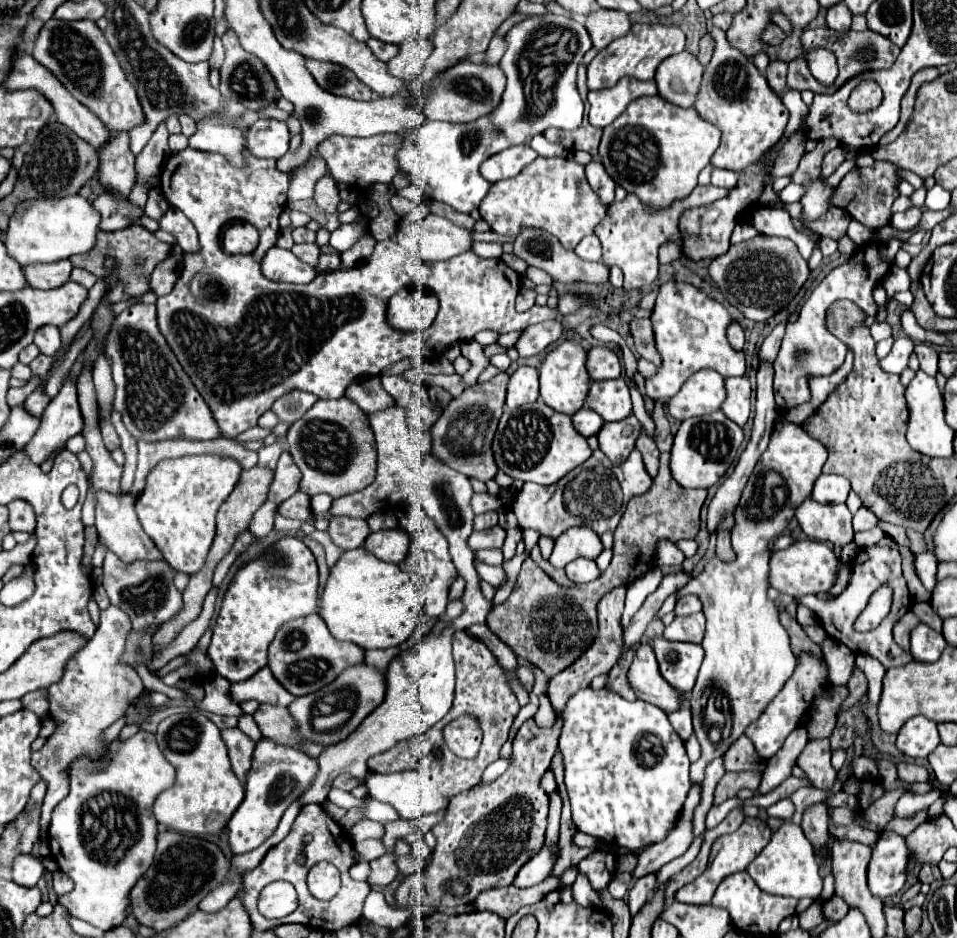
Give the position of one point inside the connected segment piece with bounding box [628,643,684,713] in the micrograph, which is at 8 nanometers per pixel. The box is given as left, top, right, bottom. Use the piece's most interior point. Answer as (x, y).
(643, 675)

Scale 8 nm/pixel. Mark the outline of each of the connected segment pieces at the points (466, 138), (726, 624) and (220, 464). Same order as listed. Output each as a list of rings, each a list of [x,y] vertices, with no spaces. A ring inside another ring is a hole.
[[[534,15],[518,23],[516,27],[512,27],[506,35],[506,43],[508,47],[500,61],[500,67],[504,69],[508,77],[508,85],[496,111],[486,117],[480,117],[478,121],[464,123],[464,125],[444,123],[444,121],[426,121],[408,139],[404,139],[400,151],[396,153],[398,169],[402,175],[410,179],[410,183],[418,185],[428,199],[442,201],[460,213],[472,213],[474,209],[478,209],[480,201],[488,195],[490,183],[482,179],[478,171],[482,161],[486,161],[494,153],[500,153],[504,147],[528,143],[534,135],[544,133],[548,127],[572,131],[580,127],[582,123],[584,103],[576,89],[576,67],[582,61],[584,53],[592,47],[586,27],[574,19],[560,17],[560,15],[542,15],[542,17]]]
[[[780,419],[776,423],[776,429],[770,437],[770,445],[768,449],[762,453],[762,457],[758,459],[744,491],[740,497],[740,505],[736,505],[734,509],[734,527],[732,527],[732,549],[734,549],[734,561],[720,561],[720,557],[712,557],[706,567],[692,577],[680,591],[698,595],[702,601],[702,611],[706,615],[706,635],[702,639],[702,647],[704,647],[704,661],[696,679],[696,685],[690,693],[690,707],[692,707],[692,719],[694,719],[694,733],[702,745],[702,757],[692,763],[690,767],[690,781],[692,783],[702,783],[704,779],[704,769],[708,765],[708,761],[712,761],[714,757],[722,757],[724,751],[744,733],[744,729],[756,721],[760,717],[760,713],[764,711],[764,707],[770,703],[770,699],[774,699],[774,695],[778,695],[778,691],[784,687],[784,683],[788,681],[788,677],[792,675],[794,667],[796,667],[796,659],[794,653],[790,651],[790,643],[788,643],[788,633],[784,631],[784,627],[778,621],[778,609],[772,601],[768,601],[766,591],[770,587],[768,583],[768,575],[770,575],[770,543],[774,539],[780,537],[780,533],[788,527],[790,519],[794,517],[796,507],[810,497],[812,485],[814,481],[820,477],[822,473],[822,465],[826,463],[826,447],[818,441],[812,439],[802,425],[796,425],[792,421]],[[706,687],[720,687],[724,689],[724,693],[730,697],[730,713],[732,715],[732,729],[728,739],[722,739],[718,743],[712,743],[708,739],[708,733],[702,727],[702,719],[700,719],[700,697],[704,693]]]
[[[186,455],[154,467],[146,491],[136,501],[138,519],[164,559],[184,573],[196,573],[208,555],[216,533],[216,511],[232,493],[242,473],[240,463],[224,455]]]

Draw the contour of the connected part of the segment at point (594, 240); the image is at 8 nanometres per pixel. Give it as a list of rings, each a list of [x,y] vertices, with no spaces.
[[[588,235],[584,237],[578,245],[576,245],[576,255],[584,261],[600,261],[602,259],[602,249],[600,249],[600,239],[596,235]]]

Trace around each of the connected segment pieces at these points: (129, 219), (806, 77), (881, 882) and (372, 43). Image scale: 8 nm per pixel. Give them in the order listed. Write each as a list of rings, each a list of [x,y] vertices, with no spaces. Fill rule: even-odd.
[[[104,191],[100,197],[96,197],[92,205],[102,215],[102,221],[100,221],[102,231],[126,229],[144,215],[144,211],[140,207],[132,205],[130,199],[124,199],[116,193],[110,193],[110,191]]]
[[[800,57],[788,63],[788,87],[798,89],[798,91],[808,89],[812,93],[830,93],[830,91],[826,91],[826,87],[816,83],[816,79],[810,75],[808,67],[802,63]]]
[[[880,831],[878,841],[872,845],[872,857],[868,863],[868,887],[870,893],[886,899],[896,895],[908,873],[910,849],[906,837],[894,831]]]
[[[370,39],[368,43],[366,43],[370,49],[372,49],[372,53],[378,57],[378,59],[382,59],[384,63],[388,63],[392,57],[396,57],[398,55],[398,51],[400,51],[400,47],[398,45],[390,45],[390,43],[380,43],[380,41],[376,41],[376,39]]]

